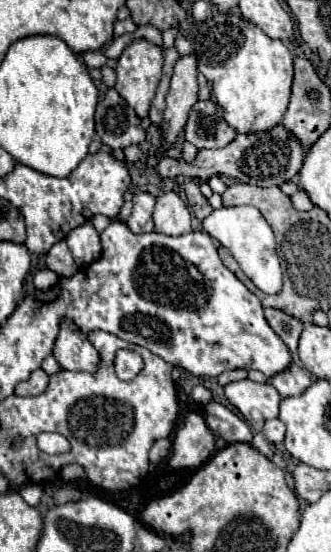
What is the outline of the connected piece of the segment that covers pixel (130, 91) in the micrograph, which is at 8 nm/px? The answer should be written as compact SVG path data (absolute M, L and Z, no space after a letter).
M137 40L133 42L117 62L117 92L127 100L139 118L145 118L149 104L155 96L163 66L163 52L159 46Z

